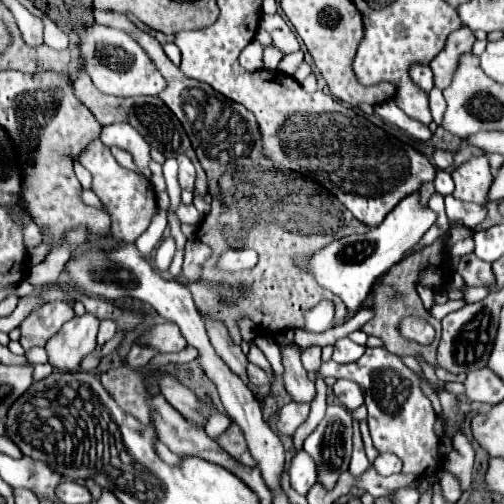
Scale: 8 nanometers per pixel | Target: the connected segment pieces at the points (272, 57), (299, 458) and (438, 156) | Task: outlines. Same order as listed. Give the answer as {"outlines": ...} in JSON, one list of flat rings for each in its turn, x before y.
{"outlines":[[[269,44,269,46,265,48,263,62,265,62,265,68,267,68,267,70,277,70,277,64,281,62,281,58,283,58,283,52,281,52,277,46]],[[305,450,293,456,289,464,289,476,291,476,291,488,301,496,307,496,307,492,315,484,315,462,311,460,311,456,307,456]],[[435,150,433,156,431,156,431,162,439,168,439,170,445,170,453,164,453,154,451,152,443,152,443,150]]]}

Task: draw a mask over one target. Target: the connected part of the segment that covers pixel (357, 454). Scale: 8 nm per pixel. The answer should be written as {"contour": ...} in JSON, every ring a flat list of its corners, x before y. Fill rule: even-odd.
{"contour":[[353,420,352,428,353,450,348,470,355,478,359,478,365,472,365,468,371,468,371,464,369,464,369,460,365,456,365,450,363,450,363,440,361,440,361,432,359,432,359,422,357,420]]}

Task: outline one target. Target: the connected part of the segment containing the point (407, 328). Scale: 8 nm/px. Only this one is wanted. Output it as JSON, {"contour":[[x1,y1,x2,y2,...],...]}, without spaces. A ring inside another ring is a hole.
{"contour":[[407,318,407,320,403,320,401,332,403,332,405,338,415,340,419,344,431,344,433,338,435,338,433,326,429,326,425,320,419,320,419,318]]}

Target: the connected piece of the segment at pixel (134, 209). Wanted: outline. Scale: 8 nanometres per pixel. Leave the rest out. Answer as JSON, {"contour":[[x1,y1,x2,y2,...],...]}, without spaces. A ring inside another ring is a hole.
{"contour":[[101,140,91,142,91,146,87,146,85,152,79,156,79,162,91,172,93,192,99,196,99,200,103,202,103,206,111,214,113,238,135,242,147,230,147,226,149,226,149,222,157,210,155,192,153,192,149,180,145,180,143,176,119,166,117,160,113,158,113,154,109,152,109,148]]}

